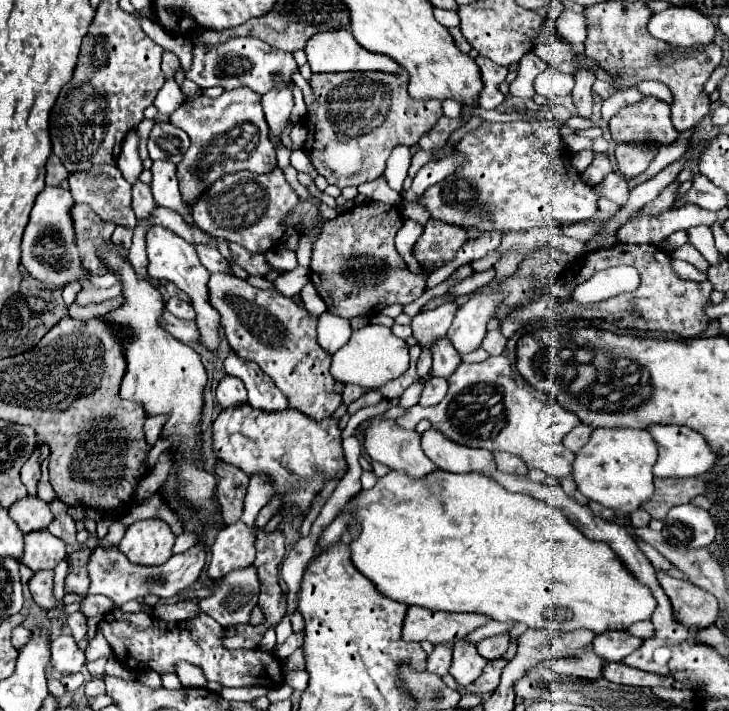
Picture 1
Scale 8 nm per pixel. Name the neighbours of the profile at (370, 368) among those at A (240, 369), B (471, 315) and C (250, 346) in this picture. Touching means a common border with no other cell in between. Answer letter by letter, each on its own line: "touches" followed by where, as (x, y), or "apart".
A: apart
B: apart
C: touches (329, 369)

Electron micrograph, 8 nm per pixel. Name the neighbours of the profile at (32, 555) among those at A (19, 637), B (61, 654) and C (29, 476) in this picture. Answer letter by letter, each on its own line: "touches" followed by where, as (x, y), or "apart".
A: apart
B: apart
C: apart

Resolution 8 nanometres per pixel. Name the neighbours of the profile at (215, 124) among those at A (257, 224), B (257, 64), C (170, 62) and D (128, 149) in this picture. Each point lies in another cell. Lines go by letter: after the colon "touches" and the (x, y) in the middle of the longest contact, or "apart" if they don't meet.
A: touches (230, 172)
B: touches (245, 86)
C: apart
D: apart

